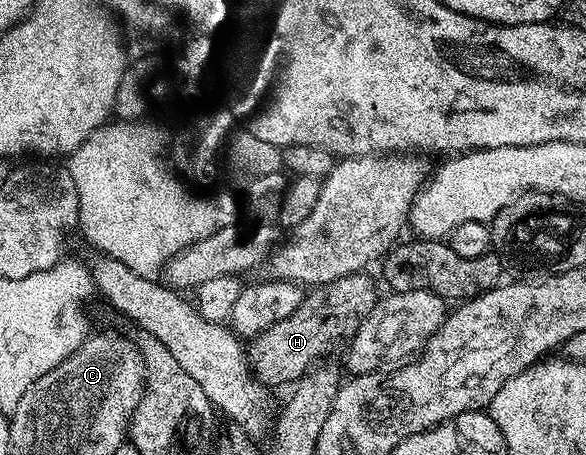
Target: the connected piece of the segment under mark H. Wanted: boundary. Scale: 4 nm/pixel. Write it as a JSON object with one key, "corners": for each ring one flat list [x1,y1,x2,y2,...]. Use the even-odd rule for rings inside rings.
{"corners":[[365,271,356,274,348,274,344,278,336,278,336,282,328,282,311,287,305,293,292,314,283,321,276,322,275,325,268,326,258,336,253,337,248,344,248,359,252,365,254,379,267,386,274,384,290,384,302,379,307,372,311,371,341,340,346,340,349,336,352,338,358,336,358,328,372,314,372,310,378,304,380,292,374,289,372,281,366,277]]}

